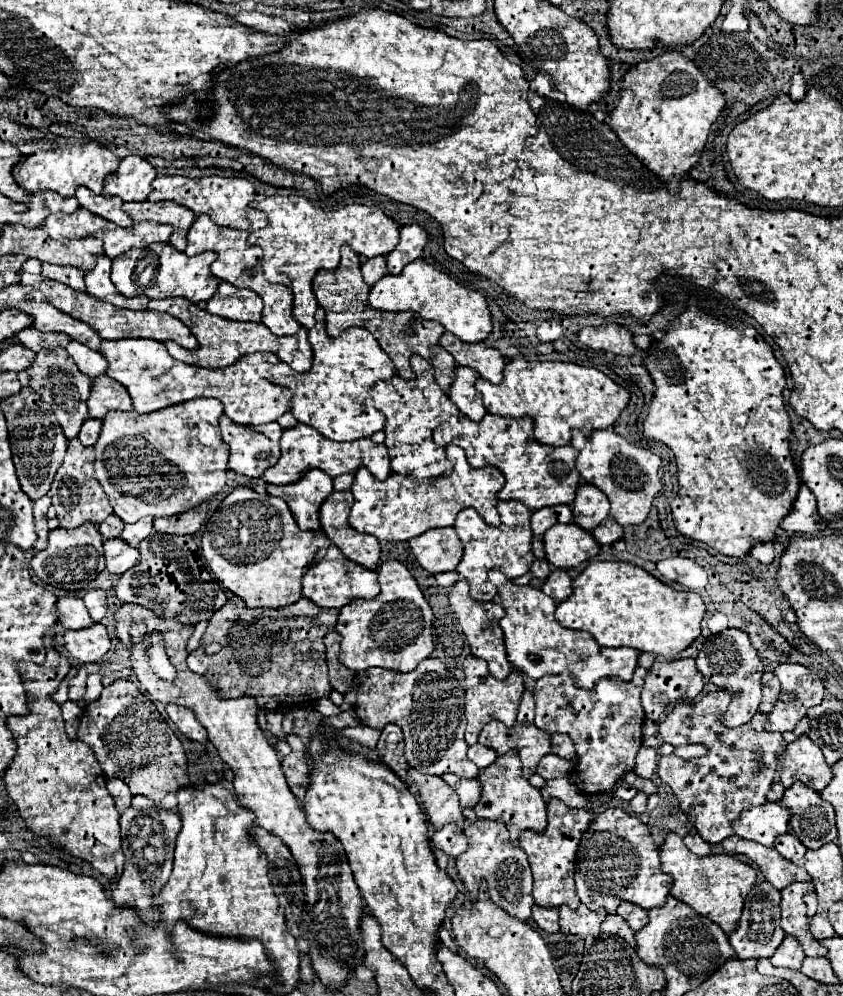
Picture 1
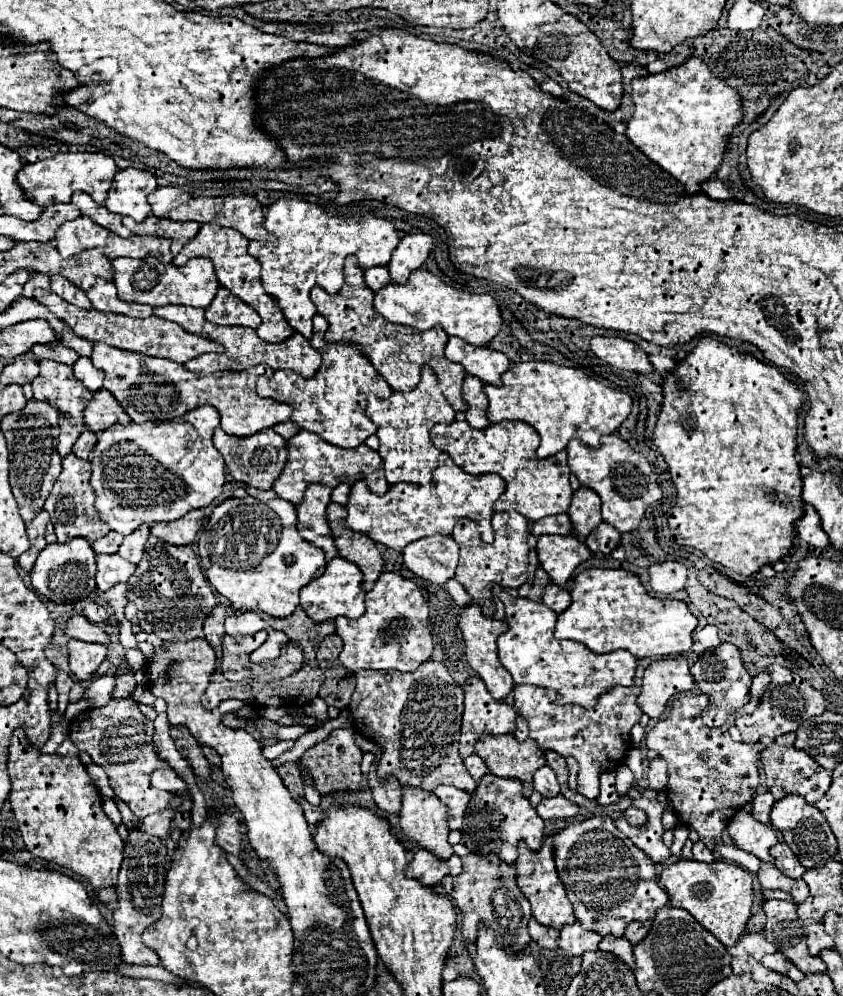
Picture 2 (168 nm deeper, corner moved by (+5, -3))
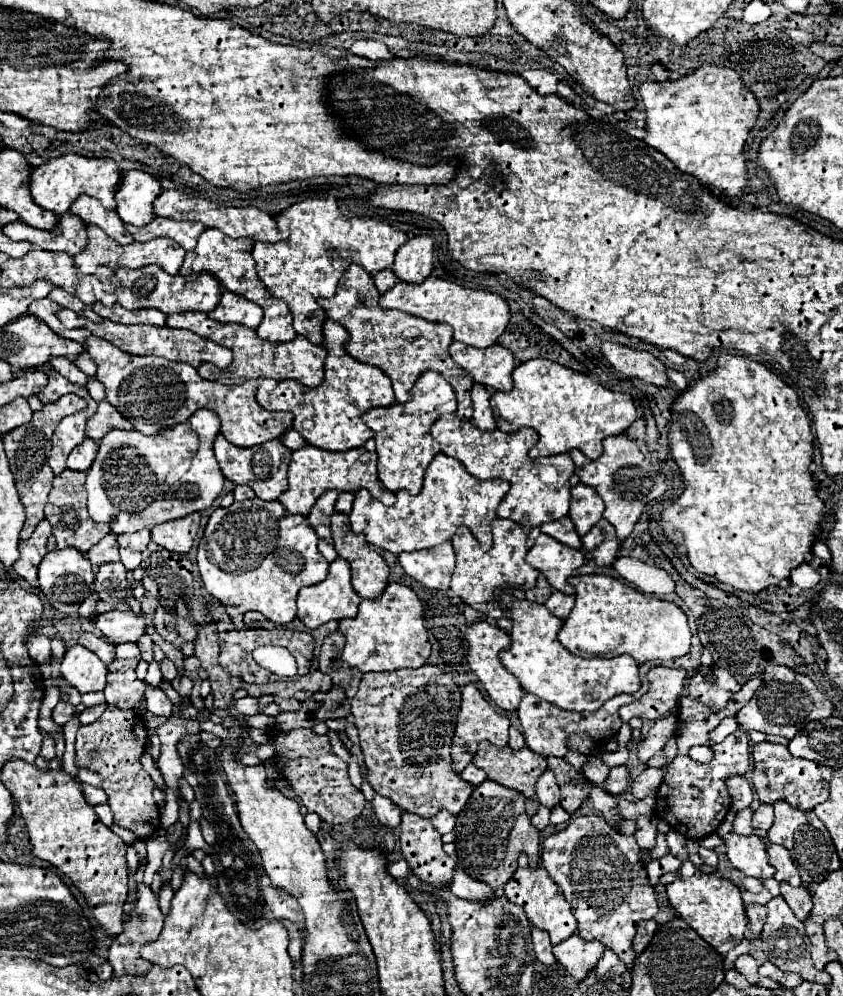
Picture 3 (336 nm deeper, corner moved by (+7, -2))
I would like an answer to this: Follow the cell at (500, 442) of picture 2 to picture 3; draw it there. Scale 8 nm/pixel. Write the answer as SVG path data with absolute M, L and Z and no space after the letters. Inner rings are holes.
M443 415L443 452L445 455L451 455L455 459L459 459L467 471L477 477L477 479L507 479L511 483L511 491L507 493L507 497L501 501L497 515L501 519L511 519L521 527L541 527L547 521L557 521L561 517L565 517L569 513L569 499L571 499L571 485L569 485L569 477L575 471L575 465L571 461L569 455L553 455L553 457L545 457L541 459L541 463L537 465L537 461L533 461L527 453L529 449L537 443L537 433L533 429L521 429L517 433L501 433L501 431L481 431L477 429L471 421L463 421L457 415Z

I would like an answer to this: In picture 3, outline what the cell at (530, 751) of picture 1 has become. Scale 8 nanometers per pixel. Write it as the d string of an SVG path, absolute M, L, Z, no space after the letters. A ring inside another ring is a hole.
M481 741L479 749L477 749L475 757L473 757L473 765L483 769L487 773L487 779L523 793L527 797L527 815L529 817L533 817L537 813L539 799L535 795L535 781L547 769L547 761L541 755L531 753L531 749L527 749L527 747L519 749L519 751L513 751L511 747L495 747L489 741Z

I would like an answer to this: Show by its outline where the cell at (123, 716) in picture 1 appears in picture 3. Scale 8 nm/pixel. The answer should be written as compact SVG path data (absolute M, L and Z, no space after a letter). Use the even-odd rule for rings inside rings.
M109 705L105 713L91 725L81 725L75 739L75 763L79 769L95 771L103 777L101 789L109 797L109 807L113 811L113 821L119 827L129 829L137 839L149 839L159 831L159 807L153 801L155 783L149 773L141 767L139 755L145 751L147 731L143 719L135 711L117 709ZM93 753L99 753L93 759Z

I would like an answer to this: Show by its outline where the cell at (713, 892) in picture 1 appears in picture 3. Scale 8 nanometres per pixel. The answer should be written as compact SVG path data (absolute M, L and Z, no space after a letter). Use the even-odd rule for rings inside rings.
M695 873L689 879L675 879L667 885L667 897L673 909L679 911L681 919L687 921L691 929L699 933L719 955L727 955L735 945L739 945L747 931L747 915L741 901L741 891L731 881L725 881L717 875Z

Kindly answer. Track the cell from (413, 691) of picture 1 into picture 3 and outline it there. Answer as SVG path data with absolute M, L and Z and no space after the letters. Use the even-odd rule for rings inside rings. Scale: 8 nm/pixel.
M429 663L417 669L397 669L363 675L359 691L351 701L351 713L359 729L359 741L369 771L369 783L375 793L391 799L403 811L411 811L429 819L441 809L447 809L451 815L457 815L465 807L467 799L473 793L473 785L451 771L449 755L459 705L461 691L453 683L451 675Z

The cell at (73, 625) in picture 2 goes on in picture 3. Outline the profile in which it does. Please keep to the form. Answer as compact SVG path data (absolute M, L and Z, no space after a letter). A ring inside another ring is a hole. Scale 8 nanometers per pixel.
M81 633L77 643L87 647L89 651L93 651L107 667L115 661L115 645L109 643L105 637L99 637L95 633Z

